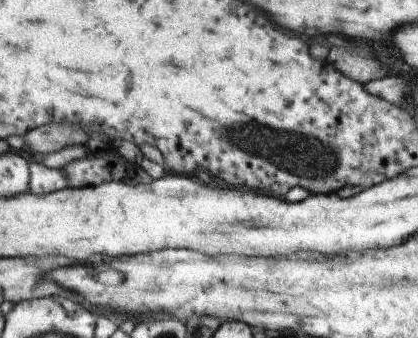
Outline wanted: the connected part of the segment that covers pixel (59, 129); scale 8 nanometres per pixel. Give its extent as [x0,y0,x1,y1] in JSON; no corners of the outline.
[22,123,90,157]

